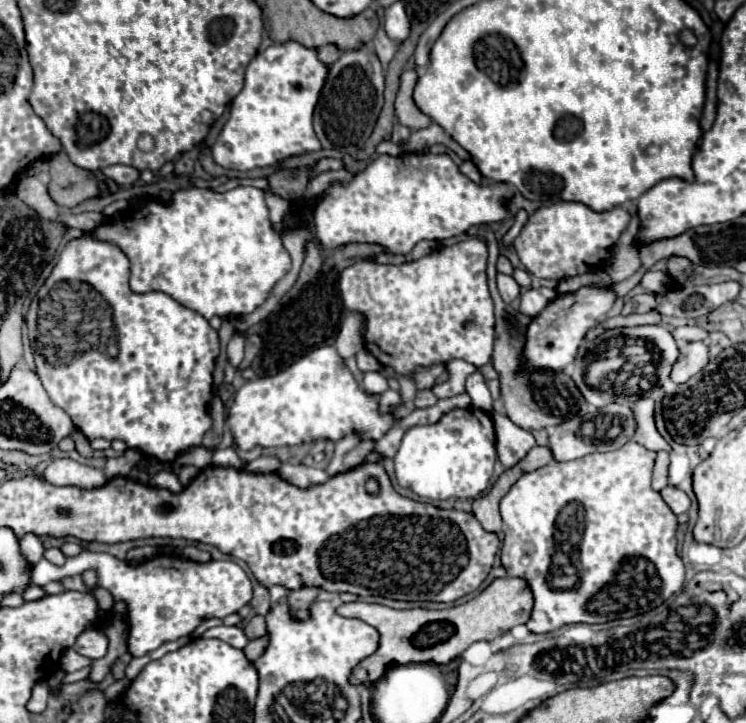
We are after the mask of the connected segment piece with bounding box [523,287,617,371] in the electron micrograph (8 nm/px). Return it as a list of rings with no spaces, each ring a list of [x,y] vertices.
[[[581,287],[575,293],[567,293],[563,297],[557,297],[535,317],[527,329],[527,343],[525,343],[525,369],[527,371],[537,371],[537,369],[565,369],[577,353],[577,347],[585,333],[605,317],[605,313],[613,307],[615,295],[609,289],[603,287]]]

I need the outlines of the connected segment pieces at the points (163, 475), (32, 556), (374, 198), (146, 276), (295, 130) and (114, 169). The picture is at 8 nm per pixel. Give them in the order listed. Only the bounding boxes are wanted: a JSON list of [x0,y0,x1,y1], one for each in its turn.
[[149,471,181,489],[21,533,43,567],[315,155,511,255],[93,187,291,319],[213,41,329,171],[103,165,139,187]]

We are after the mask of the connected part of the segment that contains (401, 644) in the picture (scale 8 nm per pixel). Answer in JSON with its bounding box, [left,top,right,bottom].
[337,577,533,683]

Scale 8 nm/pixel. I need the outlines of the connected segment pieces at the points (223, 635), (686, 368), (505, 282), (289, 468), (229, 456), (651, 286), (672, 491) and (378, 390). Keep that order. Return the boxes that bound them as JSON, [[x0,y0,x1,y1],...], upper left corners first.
[[199,625,247,649],[671,341,709,383],[497,273,521,303],[277,463,329,485],[213,447,241,469],[641,271,671,295],[659,487,691,515],[363,373,389,395]]

